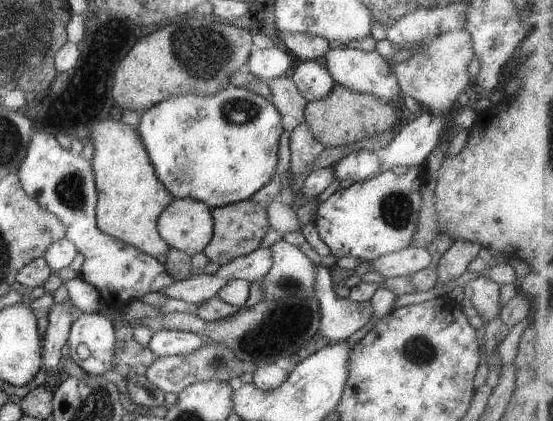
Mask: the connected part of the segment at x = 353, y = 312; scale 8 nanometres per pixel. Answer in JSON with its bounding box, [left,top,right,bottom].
[314,265,370,341]

